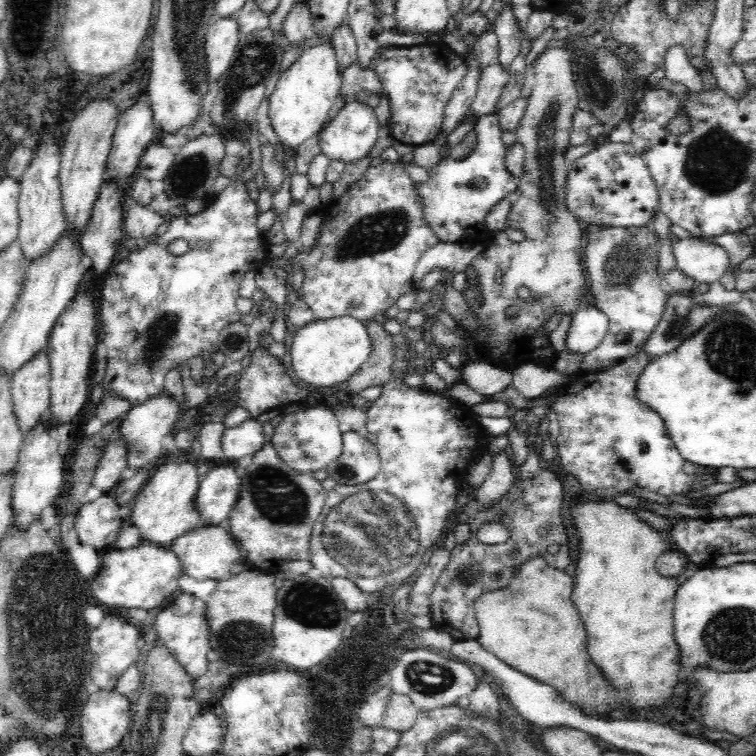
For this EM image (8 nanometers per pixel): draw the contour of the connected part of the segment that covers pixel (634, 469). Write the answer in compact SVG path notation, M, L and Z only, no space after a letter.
M638 353L602 371L578 374L555 398L553 409L560 430L554 440L558 456L563 468L575 476L585 493L613 501L619 495L631 495L637 488L641 488L671 500L683 500L688 493L704 491L706 486L716 483L716 478L713 478L715 468L702 467L684 460L671 442L662 417L638 401L634 388L637 388L638 376L642 368L649 364L649 360L646 353Z

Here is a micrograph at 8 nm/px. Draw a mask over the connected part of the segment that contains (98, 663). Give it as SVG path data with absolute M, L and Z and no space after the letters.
M104 616L104 622L90 634L90 650L92 650L92 682L98 686L98 691L112 691L116 689L118 679L129 667L138 663L140 651L136 647L138 644L138 630L124 622L118 616Z

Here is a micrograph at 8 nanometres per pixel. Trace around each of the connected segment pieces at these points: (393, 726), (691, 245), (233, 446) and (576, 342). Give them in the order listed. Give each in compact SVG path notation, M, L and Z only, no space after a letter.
M392 692L384 711L381 726L399 733L404 732L412 728L419 711L407 694Z
M675 239L673 251L677 268L697 284L712 285L720 282L730 264L728 252L708 239Z
M247 418L241 424L222 432L220 444L228 460L238 461L248 454L258 452L264 441L264 430L257 419Z
M588 305L578 309L565 323L569 327L566 337L567 350L576 354L588 354L594 350L609 329L606 314Z

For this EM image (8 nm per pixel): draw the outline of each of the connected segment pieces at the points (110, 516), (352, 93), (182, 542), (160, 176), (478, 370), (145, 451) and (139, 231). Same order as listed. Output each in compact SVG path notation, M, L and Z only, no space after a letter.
M110 494L82 505L74 522L80 542L92 544L98 551L111 546L122 528L123 519L118 514L120 507Z
M358 63L351 64L344 70L338 95L343 99L344 105L356 101L358 94L365 90L372 90L372 93L382 96L382 88L378 88L382 85L382 81L378 81L378 78L370 78L368 71L369 69L360 68Z
M214 525L199 526L176 538L171 546L181 564L182 572L198 582L208 579L221 581L229 576L232 565L241 560L239 549L237 541L229 532Z
M159 142L152 143L140 158L137 174L144 175L149 181L164 181L174 160L175 149L165 148Z
M480 359L470 360L461 371L463 382L484 397L502 392L512 382L512 375L508 367Z
M167 392L155 395L138 406L130 408L122 419L116 435L124 439L127 454L127 467L139 471L146 469L146 464L153 462L164 450L162 438L170 435L178 419L178 403Z
M138 203L132 204L123 214L125 238L150 238L162 223L163 217L156 211Z

